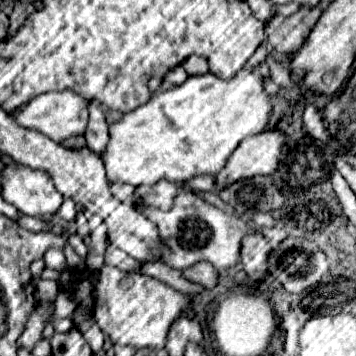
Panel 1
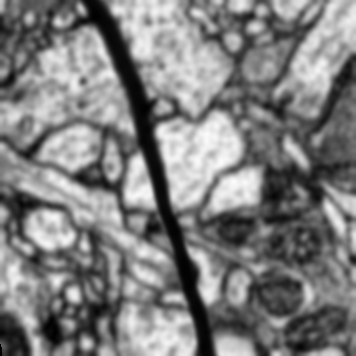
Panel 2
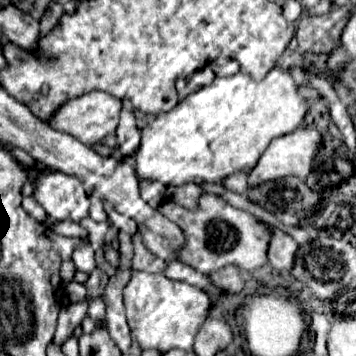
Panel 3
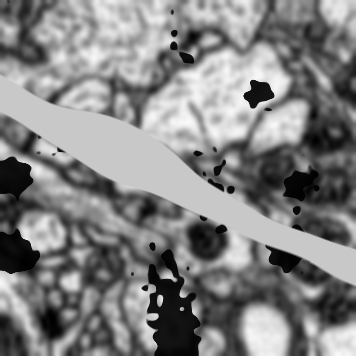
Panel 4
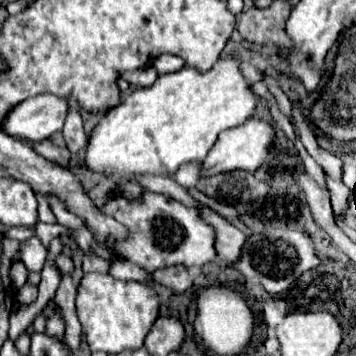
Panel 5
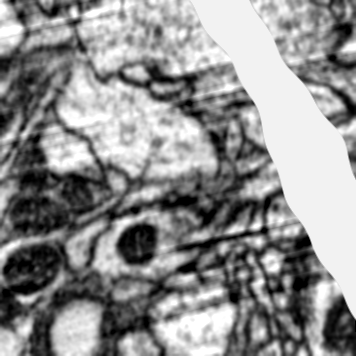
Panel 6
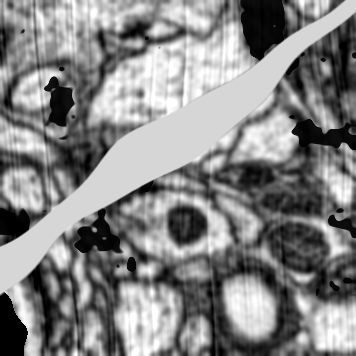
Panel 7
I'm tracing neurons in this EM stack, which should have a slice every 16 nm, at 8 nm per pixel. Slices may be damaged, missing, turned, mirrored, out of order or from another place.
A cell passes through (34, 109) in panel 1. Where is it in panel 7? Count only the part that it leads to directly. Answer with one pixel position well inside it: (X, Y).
(35, 92)

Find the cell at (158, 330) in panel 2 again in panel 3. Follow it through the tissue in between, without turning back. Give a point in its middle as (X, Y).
(164, 315)

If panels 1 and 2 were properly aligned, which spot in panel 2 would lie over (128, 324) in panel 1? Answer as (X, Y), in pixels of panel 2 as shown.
(150, 355)

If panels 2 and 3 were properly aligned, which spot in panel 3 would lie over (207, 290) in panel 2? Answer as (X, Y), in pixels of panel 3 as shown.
(252, 254)

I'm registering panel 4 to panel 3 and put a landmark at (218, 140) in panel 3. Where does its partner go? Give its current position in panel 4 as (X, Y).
(209, 117)

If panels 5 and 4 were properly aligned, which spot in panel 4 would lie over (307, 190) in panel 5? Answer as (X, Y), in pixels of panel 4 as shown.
(354, 163)

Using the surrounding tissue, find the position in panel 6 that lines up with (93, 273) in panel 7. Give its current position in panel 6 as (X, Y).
(245, 276)

